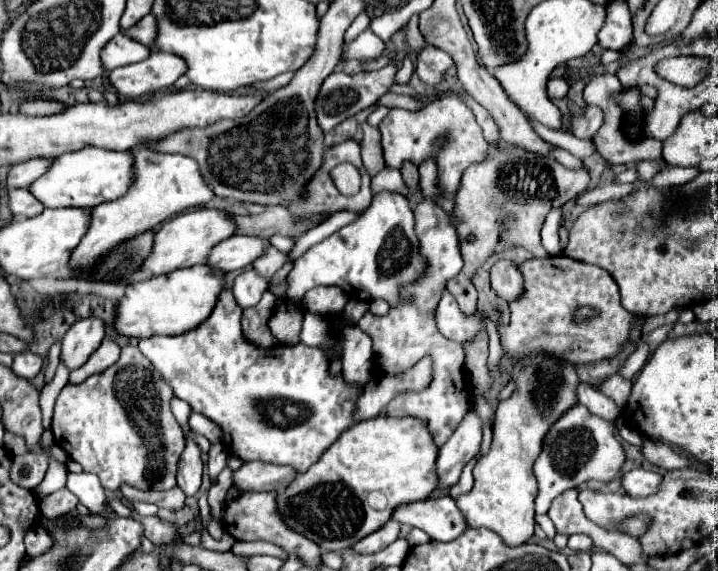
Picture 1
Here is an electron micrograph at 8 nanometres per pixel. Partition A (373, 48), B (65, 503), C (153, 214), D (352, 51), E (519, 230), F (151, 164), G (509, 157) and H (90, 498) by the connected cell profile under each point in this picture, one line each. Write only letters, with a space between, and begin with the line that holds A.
A D
B
C F
E G
H

